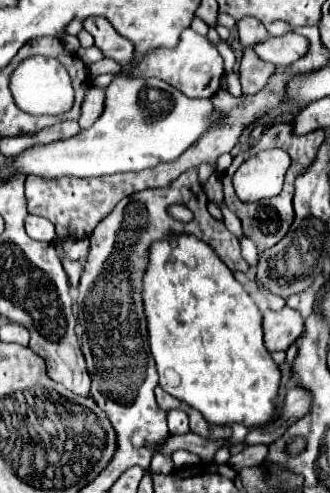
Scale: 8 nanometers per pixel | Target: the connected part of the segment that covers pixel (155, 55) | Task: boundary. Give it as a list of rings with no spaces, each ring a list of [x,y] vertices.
[[[186,28],[180,34],[180,40],[174,48],[154,48],[130,72],[132,78],[142,78],[142,76],[160,78],[160,80],[168,82],[170,86],[178,88],[182,94],[192,96],[192,98],[212,98],[220,88],[218,82],[220,82],[222,74],[224,74],[224,64],[222,64],[222,56],[218,54],[216,46],[210,44],[210,40],[206,36],[196,34],[192,28]]]

